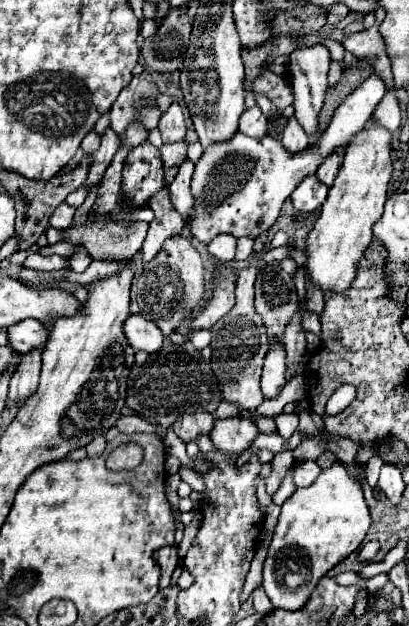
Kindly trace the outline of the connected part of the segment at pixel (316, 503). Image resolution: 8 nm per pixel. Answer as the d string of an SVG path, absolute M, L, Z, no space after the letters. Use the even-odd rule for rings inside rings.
M335 461L331 467L321 469L319 477L309 487L297 489L281 505L279 523L263 563L263 587L275 609L301 609L315 581L363 543L371 525L361 485L367 465L355 463L353 467L355 475L349 473L347 463Z

